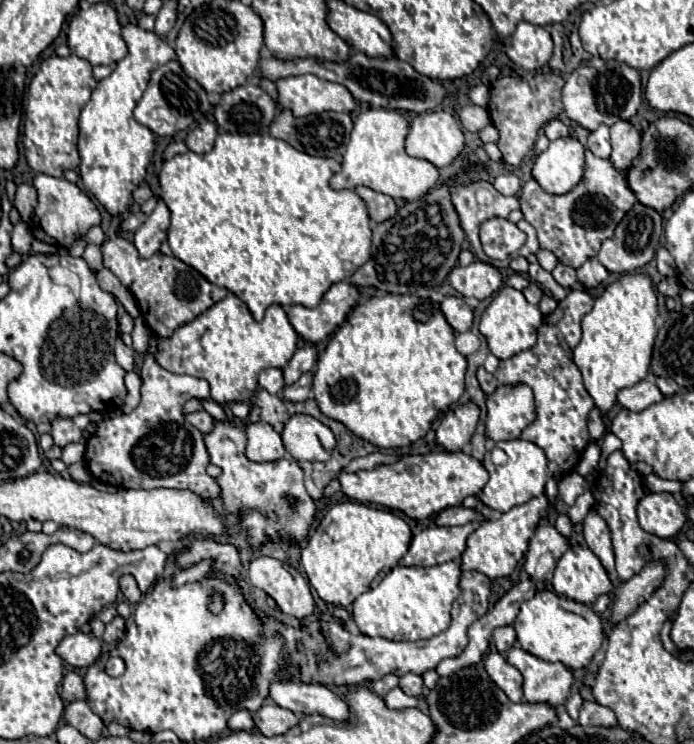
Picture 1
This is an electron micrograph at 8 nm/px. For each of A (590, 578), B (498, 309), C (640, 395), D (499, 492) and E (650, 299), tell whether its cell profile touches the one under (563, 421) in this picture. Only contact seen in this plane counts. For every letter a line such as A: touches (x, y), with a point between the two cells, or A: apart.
A: apart
B: touches (528, 348)
C: apart
D: touches (542, 450)
E: touches (574, 360)

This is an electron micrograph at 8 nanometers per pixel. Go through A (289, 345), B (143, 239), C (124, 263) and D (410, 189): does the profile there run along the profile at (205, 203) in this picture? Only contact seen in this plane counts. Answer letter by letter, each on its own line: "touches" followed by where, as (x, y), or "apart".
A: touches (250, 310)
B: touches (169, 215)
C: touches (200, 273)
D: touches (332, 176)

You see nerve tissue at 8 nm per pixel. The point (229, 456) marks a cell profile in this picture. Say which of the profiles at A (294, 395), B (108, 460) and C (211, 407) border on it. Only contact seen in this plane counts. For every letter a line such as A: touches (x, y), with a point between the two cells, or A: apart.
A: apart
B: touches (206, 448)
C: touches (221, 419)

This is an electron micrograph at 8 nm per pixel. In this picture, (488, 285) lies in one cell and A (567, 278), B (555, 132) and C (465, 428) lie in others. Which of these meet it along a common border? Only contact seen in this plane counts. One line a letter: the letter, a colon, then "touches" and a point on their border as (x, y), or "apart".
A: apart
B: apart
C: apart

